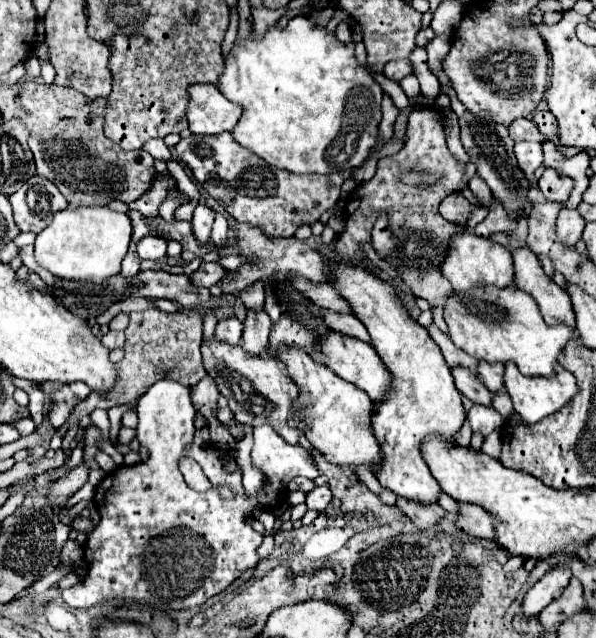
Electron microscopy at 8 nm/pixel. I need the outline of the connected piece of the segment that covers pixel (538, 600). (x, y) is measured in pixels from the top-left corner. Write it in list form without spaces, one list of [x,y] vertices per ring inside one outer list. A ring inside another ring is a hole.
[[[558,567],[552,569],[550,573],[546,573],[524,597],[522,601],[522,613],[524,617],[538,617],[538,613],[542,613],[542,609],[546,605],[550,605],[550,601],[558,599],[562,595],[562,589],[568,585],[570,581],[570,569],[566,567]]]

